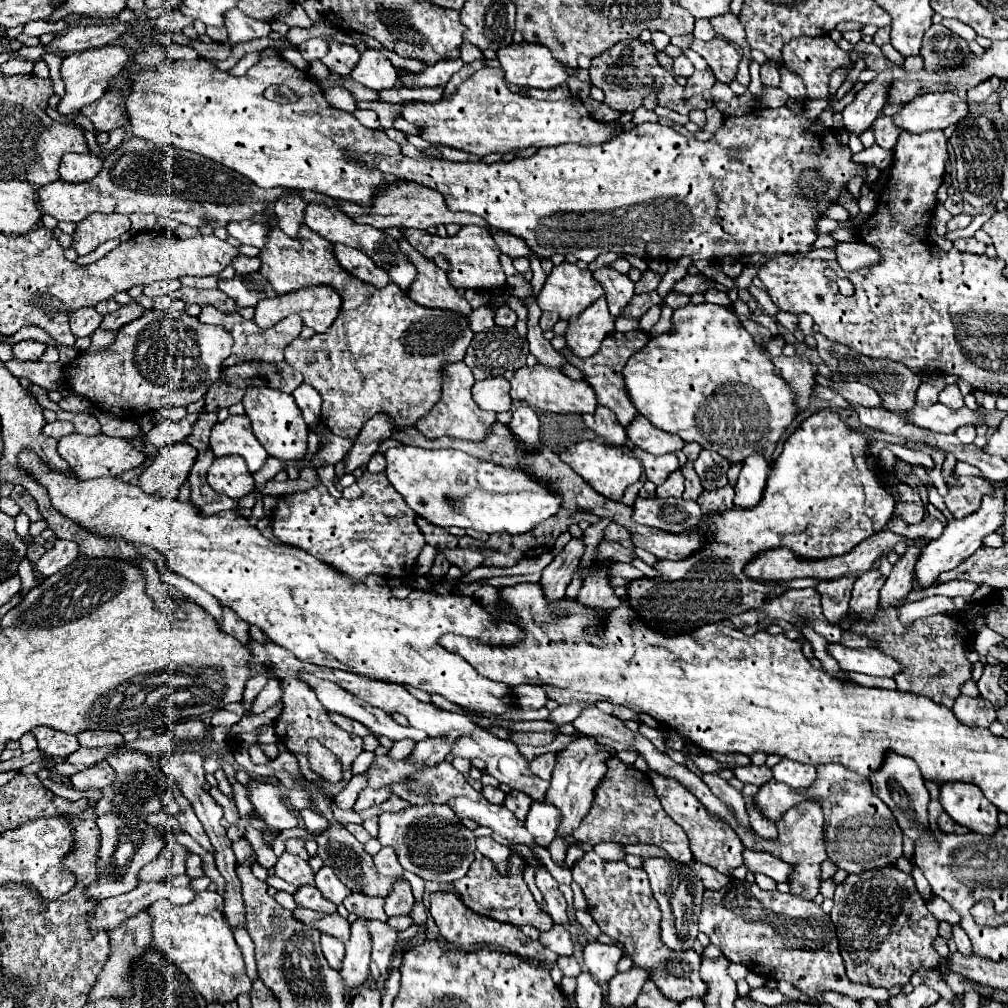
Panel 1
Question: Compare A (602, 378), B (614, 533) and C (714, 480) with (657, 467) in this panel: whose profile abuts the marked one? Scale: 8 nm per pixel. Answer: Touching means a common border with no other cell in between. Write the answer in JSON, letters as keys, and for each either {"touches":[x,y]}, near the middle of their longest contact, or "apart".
{"A":"apart","B":"apart","C":"apart"}

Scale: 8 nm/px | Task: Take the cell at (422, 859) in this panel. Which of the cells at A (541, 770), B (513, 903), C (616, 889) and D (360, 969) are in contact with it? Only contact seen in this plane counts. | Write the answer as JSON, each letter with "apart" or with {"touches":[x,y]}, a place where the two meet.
{"A":"apart","B":{"touches":[464,875]},"C":"apart","D":"apart"}

